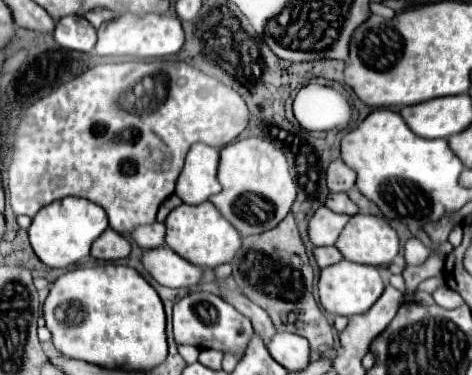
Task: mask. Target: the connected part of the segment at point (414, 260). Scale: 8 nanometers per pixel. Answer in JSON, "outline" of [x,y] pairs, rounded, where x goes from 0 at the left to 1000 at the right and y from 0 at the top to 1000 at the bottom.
{"outline":[[[869,632],[869,637],[860,643],[860,669],[856,669],[860,701],[869,701],[869,707],[890,707],[890,701],[898,701],[898,696],[907,691],[907,680],[911,680],[911,664],[898,659],[898,648],[894,648],[890,637]]]}

